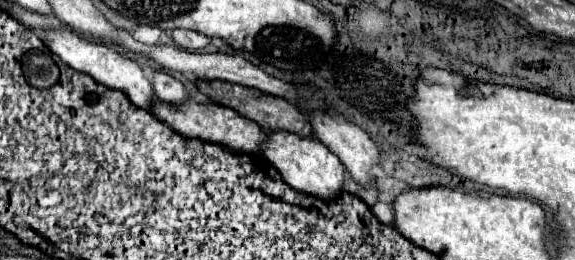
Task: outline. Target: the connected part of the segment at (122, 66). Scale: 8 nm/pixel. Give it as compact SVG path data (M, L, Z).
M59 30L59 32L47 32L47 46L49 50L53 50L67 66L71 66L77 72L85 72L89 74L93 80L97 80L99 84L113 88L113 90L121 90L125 92L125 96L139 108L151 108L155 102L153 96L153 84L151 80L143 74L143 70L131 62L127 56L111 50L109 46L101 44L101 42L91 42L91 40L83 40L79 38L75 32L69 30Z

